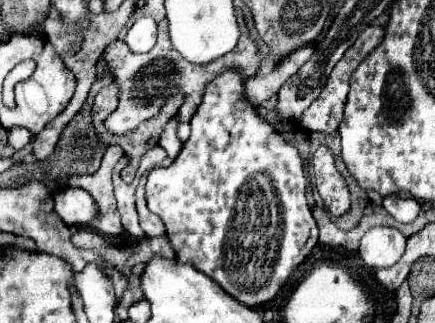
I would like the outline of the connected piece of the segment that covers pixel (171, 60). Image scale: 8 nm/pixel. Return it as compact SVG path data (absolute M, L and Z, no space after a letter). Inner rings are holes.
M163 19L159 23L159 37L157 37L155 47L149 53L143 53L143 55L129 53L127 45L123 41L115 40L105 49L103 59L107 63L107 69L113 75L113 81L119 87L119 105L107 117L107 131L111 135L127 135L139 123L155 117L161 111L161 107L165 105L165 101L171 95L175 95L175 91L185 93L185 103L179 107L175 119L179 119L179 123L189 121L201 103L201 93L203 93L205 83L211 81L219 73L219 63L195 65L195 63L189 63L187 59L183 59L179 55L179 51L175 51L175 47L169 41L169 35L167 35L167 19Z

